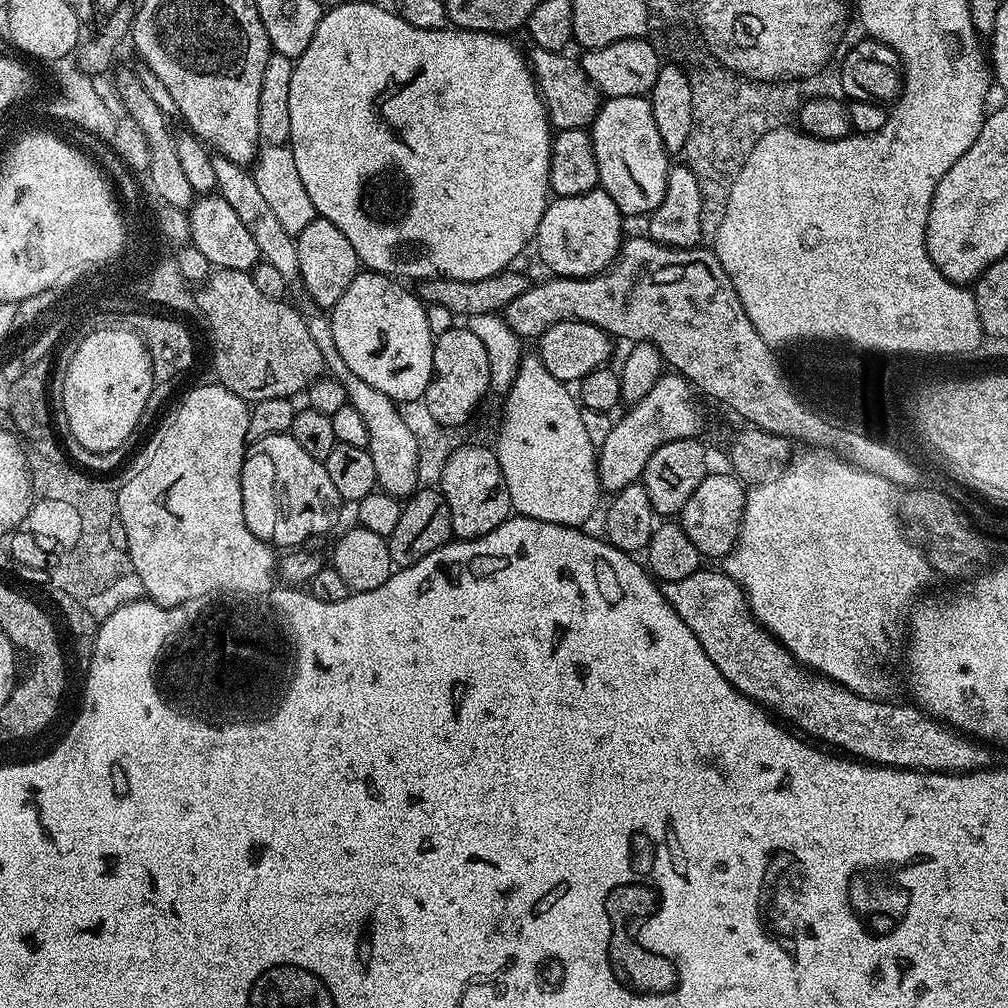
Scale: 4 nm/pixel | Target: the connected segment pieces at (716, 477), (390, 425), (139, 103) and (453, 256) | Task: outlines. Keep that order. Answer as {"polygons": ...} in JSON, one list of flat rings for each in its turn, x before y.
{"polygons":[[[709,471,702,482,698,482,698,490,690,494,686,506,682,506,678,523,686,530,686,538,698,546,701,557,717,556,723,558,736,547,740,538,740,527,744,517,744,497,746,488,731,471]],[[340,364,330,373,330,376,340,382,346,390,348,401,366,422,368,432,368,452,374,463,377,485,385,492,397,498,406,498,418,486,417,464,419,462,419,446,414,433,403,420,401,409,388,395,367,385,366,382,354,374,346,364]],[[135,71,120,72,114,76,114,85,123,111,129,119,142,130,146,136,146,142,150,146,150,162,148,163,147,179,152,179,152,188,157,192,159,199,170,206,183,210,191,209,194,203,194,193,190,186,190,181,182,170,182,165,178,159,178,148,176,146,176,136,174,132,164,125,166,115,158,108,157,103,150,98,150,94,142,86,142,82,136,77]],[[340,4,337,8,332,8,321,15,318,22,318,30,314,30,314,38,310,38,310,46,292,65,292,77,290,78,290,147,293,152,295,165,298,166,299,177,306,186,306,191,310,194,310,201,316,208,317,217,334,222,346,238,350,238,350,246,358,254,361,265,365,269,373,272,382,272,386,276,393,278,405,278,409,276,413,282,422,280,436,280,439,276,450,278,451,280,477,280,486,278,495,272,505,271,508,264,524,247,533,243,538,222,542,222,542,214,547,210,550,203,550,189,548,187,548,175,550,174,550,154,552,153,552,138,554,129,548,123,548,111,544,105,544,100,540,96,540,88,536,85,536,79,532,77,532,70,529,61,522,53,516,49,516,44,507,35,498,32,475,32,469,28,453,28,445,26,438,30,422,30,410,26,401,18,399,11,387,12,384,8,379,8,376,4]]]}

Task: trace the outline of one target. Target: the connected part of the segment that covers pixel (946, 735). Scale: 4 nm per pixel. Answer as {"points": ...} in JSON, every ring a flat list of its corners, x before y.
{"points":[[702,566,694,574,678,578,678,582,661,583,660,593,664,595,666,602,670,602,674,614,678,614,678,618,682,618,686,626,690,626,702,650,706,650,706,658,710,658,710,662,718,666,722,678,726,678,730,686,734,686,743,696,769,713,775,714,781,721,787,722,793,729,801,728,796,730,805,737,831,746,861,762,882,764,885,768,914,768,922,772,979,772,981,768,993,763,987,743,965,736,963,732,941,721,933,720,919,708,887,704,887,699,884,698,860,696,851,692,845,684,836,684,830,678,805,668,781,646,775,636,764,629,763,624,757,622,740,584,734,582,734,578,730,578,724,571,711,572,708,566]]}

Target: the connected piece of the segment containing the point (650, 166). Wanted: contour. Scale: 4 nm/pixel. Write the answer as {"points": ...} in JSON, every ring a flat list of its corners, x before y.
{"points":[[631,96,630,98,605,99,596,113,596,120,590,125,590,135,594,154,598,158,599,187,618,206,625,217,647,217,662,202,666,194,670,153,662,146,662,134,658,134,658,126,654,123,652,101,648,96]]}

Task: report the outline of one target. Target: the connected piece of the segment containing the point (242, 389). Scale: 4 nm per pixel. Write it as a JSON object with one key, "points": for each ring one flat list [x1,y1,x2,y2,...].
{"points":[[221,268,213,271,199,287,200,293,195,293,194,304,200,307,201,314,208,319,208,328,212,331,215,379,234,394,249,402,268,398,296,398,299,392,307,393,312,384,325,375,322,353,317,343,310,338,307,323,299,310,283,299,275,300,262,294,249,273]]}

